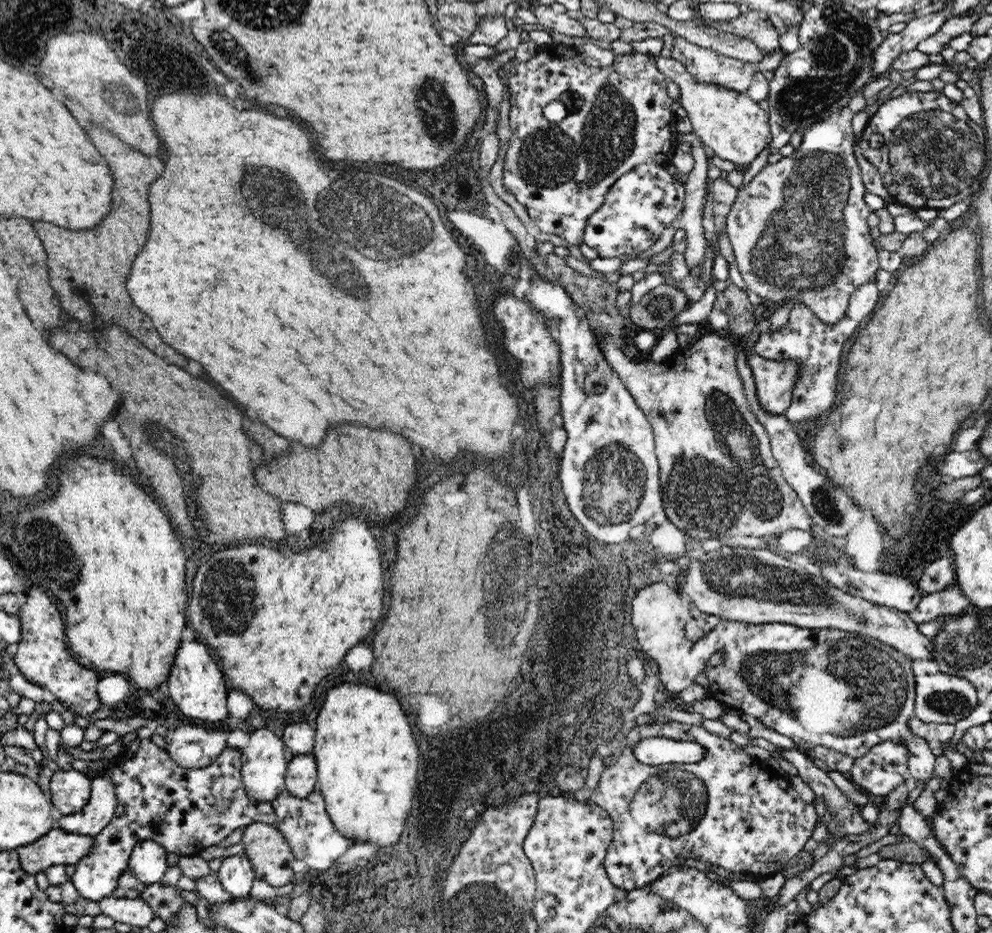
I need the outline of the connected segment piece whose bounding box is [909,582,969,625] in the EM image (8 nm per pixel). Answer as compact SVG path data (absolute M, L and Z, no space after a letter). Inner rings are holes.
M952 582L942 590L935 593L928 593L922 596L918 606L909 612L910 618L916 624L922 622L940 622L950 616L962 615L962 610L968 606L968 597L962 593L958 583Z

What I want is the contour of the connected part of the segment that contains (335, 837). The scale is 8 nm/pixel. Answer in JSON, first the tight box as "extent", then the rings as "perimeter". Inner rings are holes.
{"extent":[271,790,355,871],"perimeter":[[[288,790],[280,793],[271,803],[276,820],[273,825],[284,835],[284,839],[298,860],[304,860],[308,868],[323,871],[342,856],[355,842],[336,829],[325,809],[324,795],[317,790],[306,798],[292,796]]]}

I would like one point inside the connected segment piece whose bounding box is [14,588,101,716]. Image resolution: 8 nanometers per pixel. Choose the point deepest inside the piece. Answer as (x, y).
(43, 657)

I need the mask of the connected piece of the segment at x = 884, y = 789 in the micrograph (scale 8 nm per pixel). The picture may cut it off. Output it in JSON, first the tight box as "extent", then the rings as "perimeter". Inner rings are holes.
{"extent":[849,740,912,797],"perimeter":[[[892,740],[879,742],[864,756],[854,759],[852,768],[849,770],[851,782],[858,785],[858,788],[863,788],[868,796],[885,797],[902,782],[912,777],[907,767],[908,756],[906,743],[896,743]]]}

